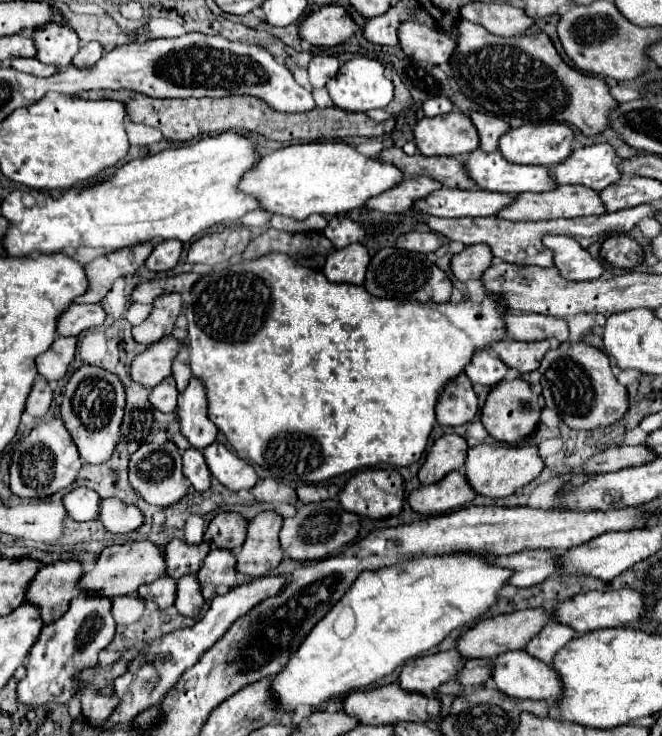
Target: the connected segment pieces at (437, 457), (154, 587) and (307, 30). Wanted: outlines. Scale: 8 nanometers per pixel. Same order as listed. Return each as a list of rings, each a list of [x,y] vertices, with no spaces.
[[[441,435],[433,441],[425,463],[419,469],[419,481],[423,485],[431,485],[441,481],[447,473],[461,469],[467,455],[467,443],[461,435]]]
[[[163,575],[157,581],[147,583],[137,589],[139,597],[143,597],[147,601],[155,601],[161,609],[167,609],[169,605],[173,605],[175,591],[177,591],[177,581],[171,579],[169,575]]]
[[[327,5],[311,11],[299,25],[299,39],[315,47],[333,47],[349,39],[355,23],[345,7]]]

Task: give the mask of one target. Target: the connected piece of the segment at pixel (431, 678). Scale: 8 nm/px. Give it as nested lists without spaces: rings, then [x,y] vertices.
[[[455,649],[423,655],[403,665],[403,671],[399,673],[397,681],[403,691],[433,695],[435,689],[441,683],[453,679],[461,667],[463,659]]]

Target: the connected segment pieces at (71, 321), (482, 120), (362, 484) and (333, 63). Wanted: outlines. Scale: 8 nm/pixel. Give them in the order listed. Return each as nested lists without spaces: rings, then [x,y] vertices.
[[[71,305],[57,319],[59,337],[77,337],[79,333],[99,327],[105,321],[101,305]]]
[[[470,111],[468,114],[479,131],[479,147],[487,153],[495,151],[499,147],[499,139],[505,135],[507,129],[511,129],[509,123],[503,121],[503,117],[487,112]]]
[[[367,469],[349,479],[349,483],[339,493],[339,503],[351,513],[357,513],[361,517],[371,519],[385,519],[399,515],[405,503],[405,489],[403,489],[403,477],[397,469]]]
[[[315,55],[309,61],[309,83],[319,89],[325,87],[325,83],[339,71],[339,61],[337,57],[327,57],[327,55]]]

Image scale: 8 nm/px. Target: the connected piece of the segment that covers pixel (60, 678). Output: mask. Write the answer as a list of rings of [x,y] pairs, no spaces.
[[[81,593],[71,601],[69,611],[51,625],[45,625],[37,643],[31,647],[27,675],[17,685],[19,701],[27,705],[43,705],[47,701],[67,703],[75,691],[73,675],[83,667],[97,665],[97,655],[115,635],[115,619],[111,615],[111,599],[101,595]]]

